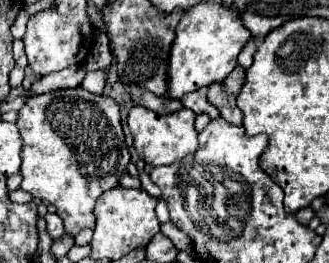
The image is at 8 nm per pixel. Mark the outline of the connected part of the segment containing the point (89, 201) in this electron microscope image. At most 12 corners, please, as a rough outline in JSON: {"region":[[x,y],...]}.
{"region":[[81,86],[19,110],[21,188],[67,234],[129,164],[119,106]]}

